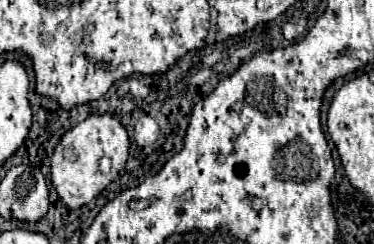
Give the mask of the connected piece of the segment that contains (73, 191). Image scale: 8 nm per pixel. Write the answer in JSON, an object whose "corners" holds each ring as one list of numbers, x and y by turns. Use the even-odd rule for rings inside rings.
{"corners":[[110,113,90,115,86,121,78,123,70,131,66,131,64,137,60,139,60,143,56,145,52,163,50,163,52,187,56,189,62,203,68,209,80,209,80,207,88,205,92,199,96,199,100,195,100,191,106,189,110,185,110,181,118,175,118,171,126,165,128,149,130,149,130,141,128,141,128,133,126,133,124,125],[102,157,112,159,112,169,108,175,102,175,98,171,98,161]]}

